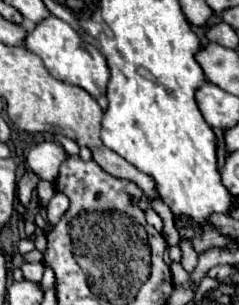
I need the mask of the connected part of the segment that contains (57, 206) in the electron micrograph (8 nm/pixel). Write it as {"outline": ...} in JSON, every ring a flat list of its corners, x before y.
{"outline":[[56,192,54,198,48,204,48,220,50,220,50,224,56,224,64,216,66,210,68,210,68,196]]}

